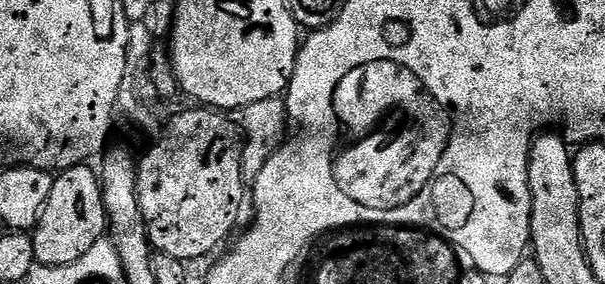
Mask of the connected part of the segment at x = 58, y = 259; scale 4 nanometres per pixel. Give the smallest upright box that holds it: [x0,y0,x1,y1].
[32,164,107,266]

